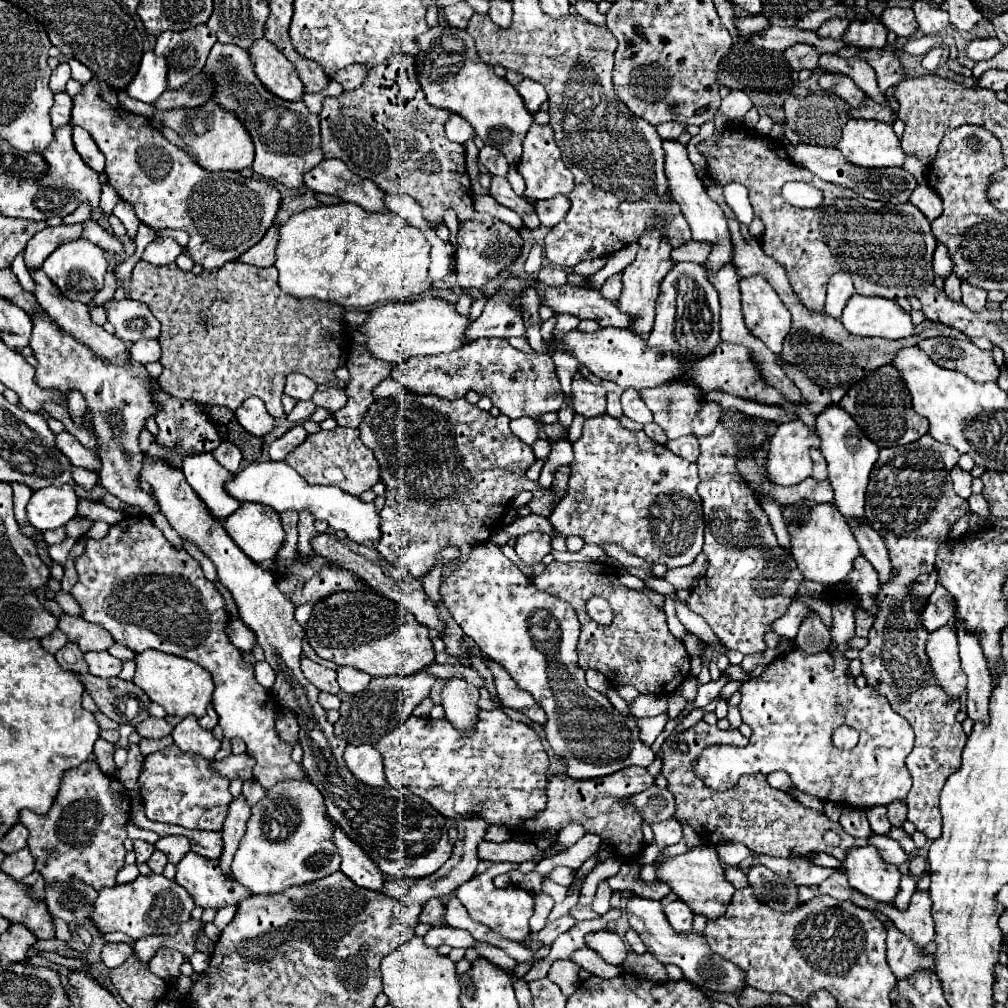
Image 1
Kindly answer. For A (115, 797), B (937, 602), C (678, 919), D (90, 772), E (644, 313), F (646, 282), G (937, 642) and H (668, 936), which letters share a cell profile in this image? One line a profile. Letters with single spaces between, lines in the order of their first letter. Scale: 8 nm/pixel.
A D
B
C
E F
G
H

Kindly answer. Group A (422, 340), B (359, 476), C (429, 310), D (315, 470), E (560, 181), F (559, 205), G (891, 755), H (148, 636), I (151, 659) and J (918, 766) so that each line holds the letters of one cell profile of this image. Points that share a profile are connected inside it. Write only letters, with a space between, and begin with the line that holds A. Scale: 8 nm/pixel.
A C
B D
E
F
G
H
I
J

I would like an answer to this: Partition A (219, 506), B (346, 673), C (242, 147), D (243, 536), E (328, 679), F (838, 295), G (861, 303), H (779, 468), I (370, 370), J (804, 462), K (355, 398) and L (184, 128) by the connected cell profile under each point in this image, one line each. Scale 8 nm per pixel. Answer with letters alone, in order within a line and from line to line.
A
B
C L
D
E
F
G
H J
I K

